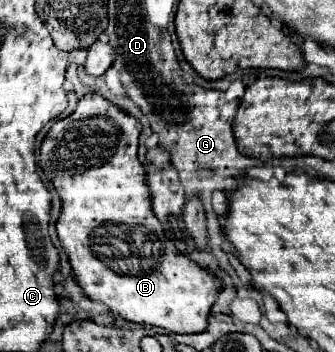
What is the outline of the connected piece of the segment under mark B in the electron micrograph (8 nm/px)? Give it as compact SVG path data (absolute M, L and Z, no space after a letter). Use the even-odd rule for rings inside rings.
M84 95L80 101L78 101L78 107L72 115L64 117L64 119L58 119L50 131L46 133L44 141L42 141L42 147L40 147L40 167L42 171L46 173L46 177L50 177L54 189L58 191L60 199L62 199L62 211L60 211L60 217L56 221L56 231L58 231L58 239L68 255L68 261L70 261L70 267L74 271L74 277L76 277L76 283L80 285L80 289L84 291L84 295L88 299L92 299L94 303L100 303L100 305L106 305L112 313L120 315L122 319L126 321L132 321L132 323L140 323L140 325L154 325L154 327L162 327L166 331L172 331L172 333L200 333L206 329L206 323L208 323L208 313L210 313L210 307L216 299L216 293L218 289L222 287L222 283L208 271L204 271L202 267L198 267L196 263L192 263L186 255L182 255L170 241L166 243L166 237L162 233L162 225L158 223L156 215L152 213L152 205L150 205L150 193L146 189L146 183L144 183L144 177L146 177L146 171L144 167L140 165L136 153L138 153L138 135L140 135L140 129L142 125L138 123L138 119L126 115L122 109L118 109L116 105L112 105L110 101L106 101L104 97L100 95Z

